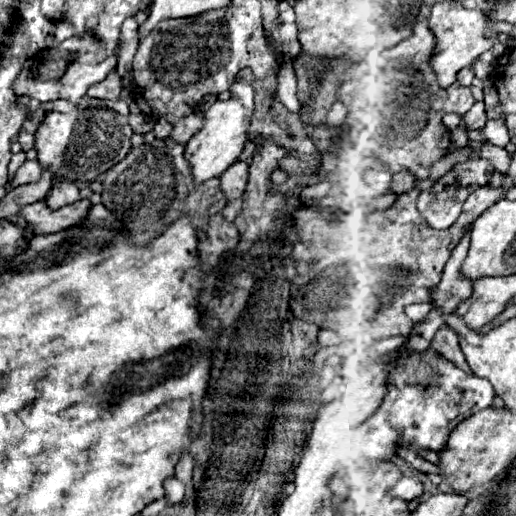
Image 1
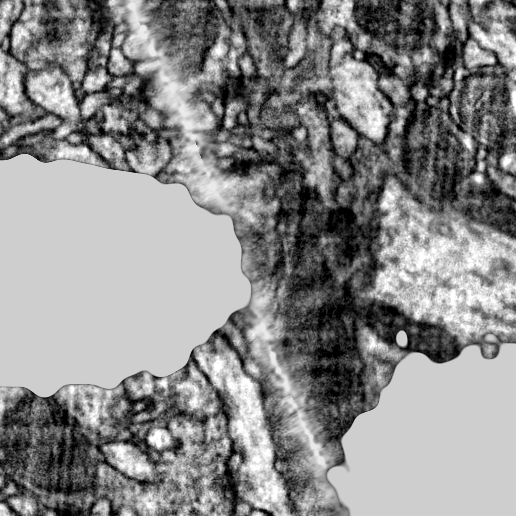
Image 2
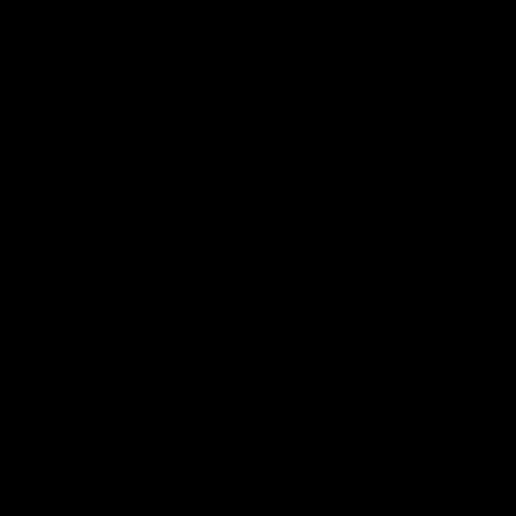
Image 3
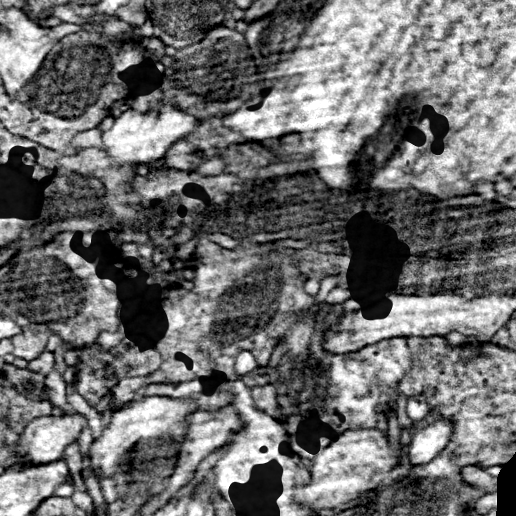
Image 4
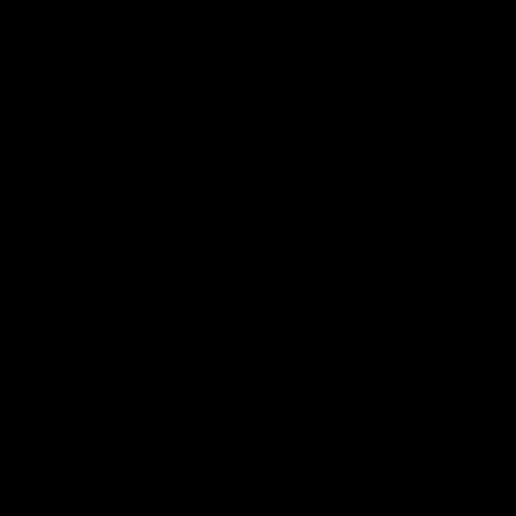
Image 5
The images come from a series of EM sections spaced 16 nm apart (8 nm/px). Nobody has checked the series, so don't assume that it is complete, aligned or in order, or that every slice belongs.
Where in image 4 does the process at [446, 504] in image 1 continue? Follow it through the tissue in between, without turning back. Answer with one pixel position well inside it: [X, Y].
[426, 443]

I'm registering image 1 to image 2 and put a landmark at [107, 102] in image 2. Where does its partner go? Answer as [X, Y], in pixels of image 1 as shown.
[483, 155]

